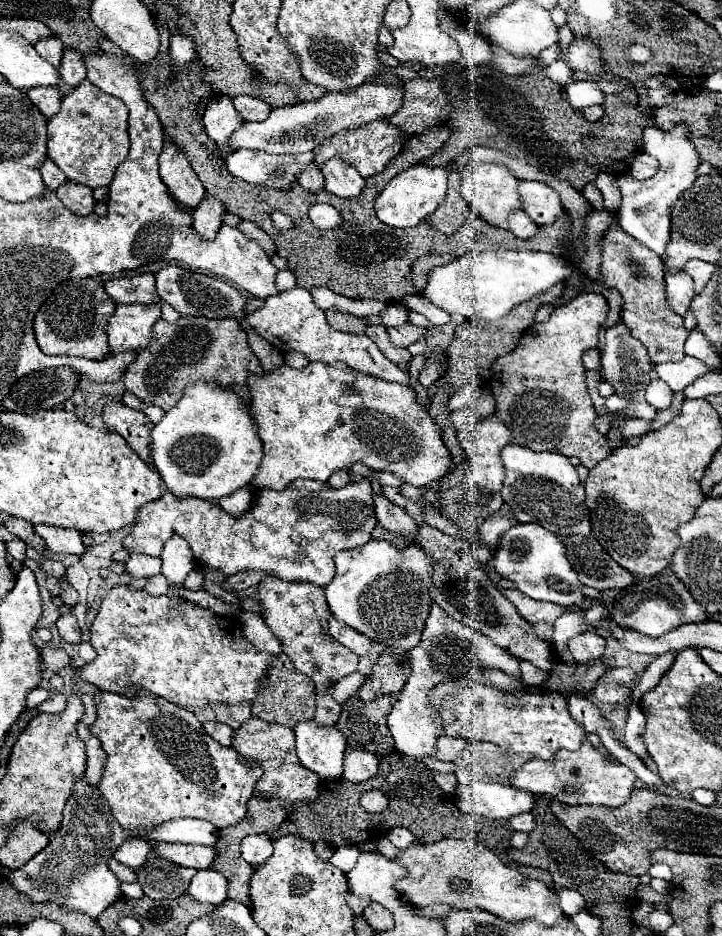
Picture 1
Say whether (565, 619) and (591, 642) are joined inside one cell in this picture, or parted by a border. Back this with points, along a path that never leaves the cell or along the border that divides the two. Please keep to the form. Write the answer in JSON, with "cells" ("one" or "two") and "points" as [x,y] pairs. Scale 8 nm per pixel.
{"cells":"two","points":[[574,658],[568,650],[567,643],[572,638],[591,630],[592,627]]}

